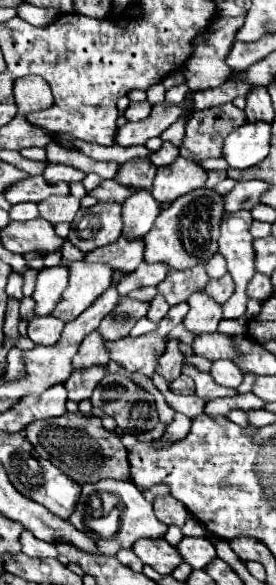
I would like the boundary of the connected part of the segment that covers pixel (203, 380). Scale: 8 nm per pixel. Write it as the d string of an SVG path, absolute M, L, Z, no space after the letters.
M189 364L183 366L183 372L195 380L195 394L197 394L199 398L203 398L205 402L215 400L215 398L219 398L219 396L235 396L235 394L237 394L235 390L217 386L217 382L213 382L213 378L211 378L209 372L199 372L197 368L193 368L193 366L189 366Z

